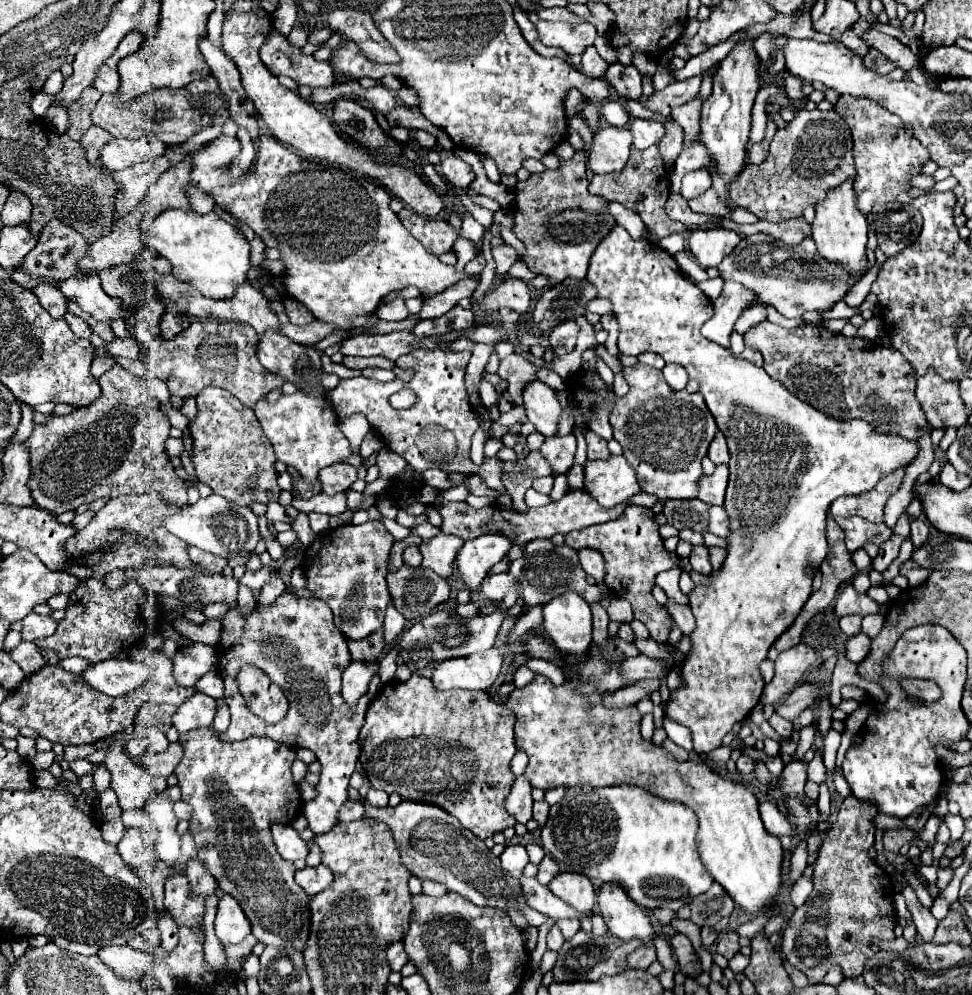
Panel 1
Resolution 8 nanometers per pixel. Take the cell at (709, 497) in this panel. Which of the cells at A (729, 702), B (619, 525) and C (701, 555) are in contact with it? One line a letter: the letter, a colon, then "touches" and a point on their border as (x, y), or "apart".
A: touches (726, 485)
B: apart
C: apart

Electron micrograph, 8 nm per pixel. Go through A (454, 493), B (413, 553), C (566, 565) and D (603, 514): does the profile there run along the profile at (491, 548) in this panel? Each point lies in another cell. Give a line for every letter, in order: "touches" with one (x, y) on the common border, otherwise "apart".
A: apart
B: apart
C: touches (482, 582)
D: touches (490, 533)

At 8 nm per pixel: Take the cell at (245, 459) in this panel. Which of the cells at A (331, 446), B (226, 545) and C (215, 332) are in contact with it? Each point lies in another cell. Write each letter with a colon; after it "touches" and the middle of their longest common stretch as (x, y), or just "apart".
A: touches (264, 433)
B: touches (230, 500)
C: touches (227, 391)

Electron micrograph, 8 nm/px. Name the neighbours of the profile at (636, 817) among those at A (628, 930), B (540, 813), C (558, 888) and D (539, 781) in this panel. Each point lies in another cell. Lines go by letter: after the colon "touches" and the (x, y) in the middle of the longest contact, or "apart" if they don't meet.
A: touches (626, 892)
B: touches (547, 817)
C: touches (579, 873)
D: touches (663, 799)

